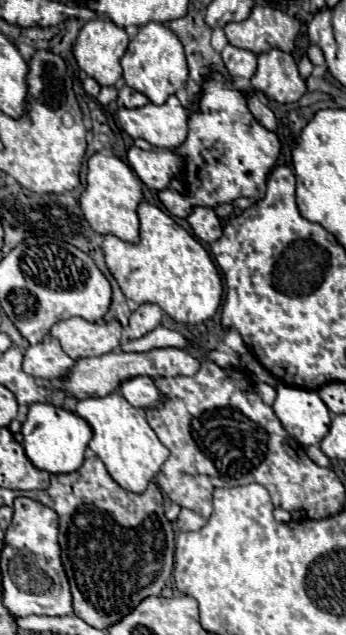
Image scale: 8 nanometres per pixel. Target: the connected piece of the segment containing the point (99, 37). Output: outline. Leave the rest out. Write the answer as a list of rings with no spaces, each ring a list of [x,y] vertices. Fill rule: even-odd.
[[[98,18],[98,20],[88,20],[80,28],[80,34],[78,34],[76,44],[74,44],[74,56],[78,60],[78,66],[90,78],[94,78],[98,84],[102,84],[102,86],[114,86],[122,78],[120,56],[124,54],[126,46],[128,46],[128,34],[124,32],[124,28],[116,26],[108,18]]]

